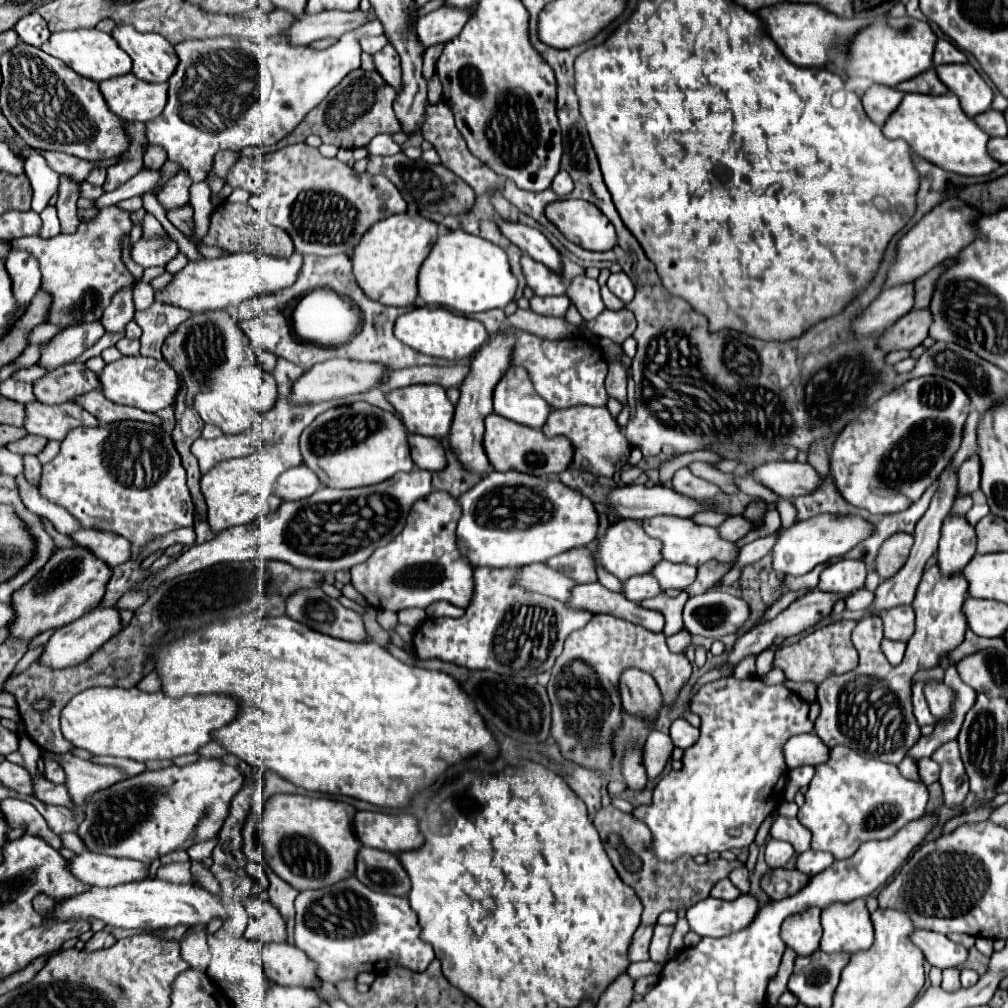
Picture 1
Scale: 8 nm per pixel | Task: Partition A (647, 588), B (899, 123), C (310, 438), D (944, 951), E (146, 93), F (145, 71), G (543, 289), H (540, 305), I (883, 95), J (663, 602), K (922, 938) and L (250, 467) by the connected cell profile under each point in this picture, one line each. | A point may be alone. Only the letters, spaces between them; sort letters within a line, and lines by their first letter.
A
B
C
D K
E
F
G
H
I
J
L

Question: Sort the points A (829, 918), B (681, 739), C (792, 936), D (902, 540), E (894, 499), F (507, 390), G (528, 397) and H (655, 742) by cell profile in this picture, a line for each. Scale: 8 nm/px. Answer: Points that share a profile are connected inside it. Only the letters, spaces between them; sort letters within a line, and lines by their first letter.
A
B
C
D
E
F G
H

